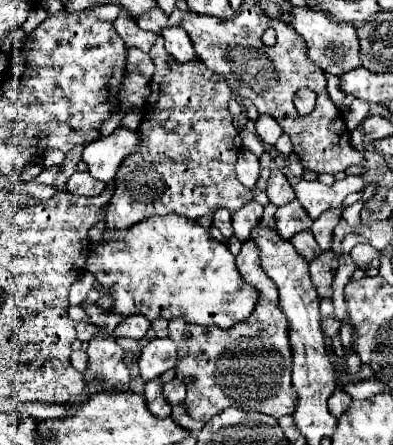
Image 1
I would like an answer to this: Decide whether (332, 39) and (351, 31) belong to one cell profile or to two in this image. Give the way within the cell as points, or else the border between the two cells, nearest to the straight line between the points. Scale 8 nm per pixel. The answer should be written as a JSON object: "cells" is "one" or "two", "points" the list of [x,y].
{"cells":"one","points":[[342,38]]}

